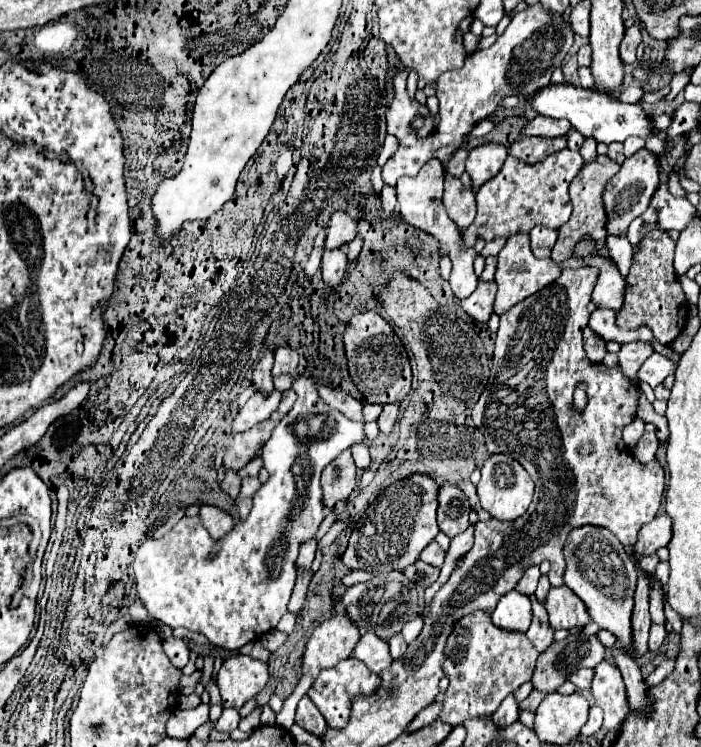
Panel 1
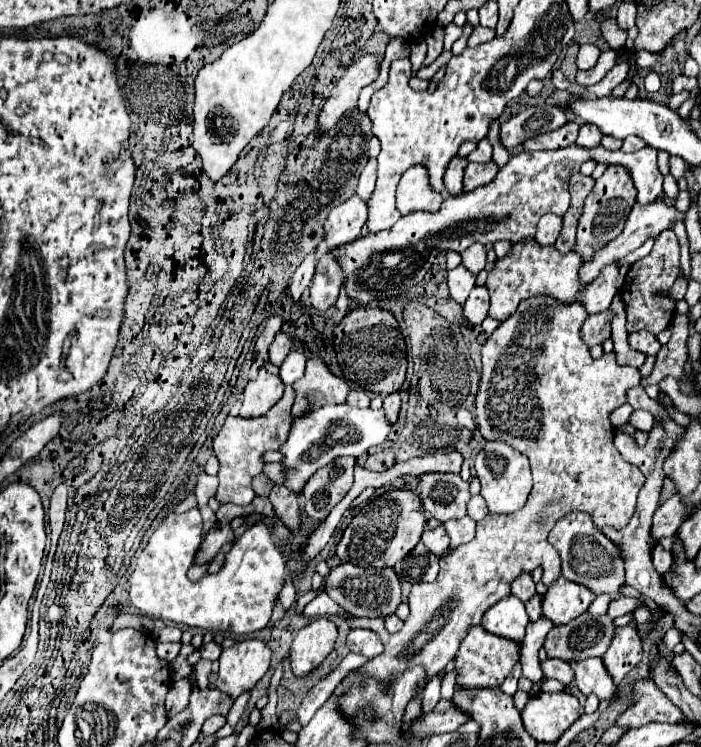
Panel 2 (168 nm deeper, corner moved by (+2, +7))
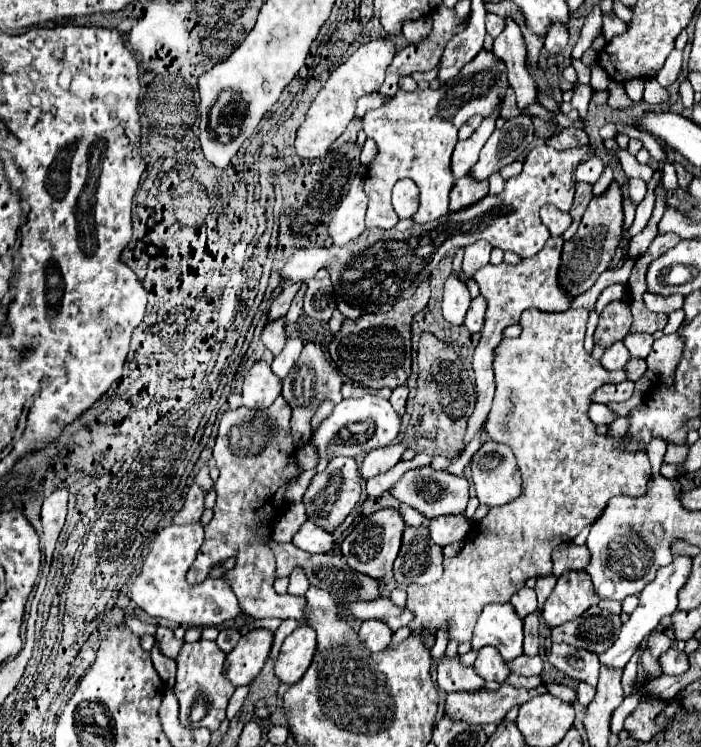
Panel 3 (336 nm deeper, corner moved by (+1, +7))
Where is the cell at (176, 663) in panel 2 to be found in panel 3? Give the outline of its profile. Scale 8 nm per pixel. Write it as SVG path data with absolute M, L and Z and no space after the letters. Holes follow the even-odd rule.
M158 627L158 631L156 631L156 641L160 641L162 653L168 655L170 659L176 659L176 655L180 653L180 649L182 649L182 645L184 645L184 641L176 639L174 633L172 633L172 629L168 629L168 627Z

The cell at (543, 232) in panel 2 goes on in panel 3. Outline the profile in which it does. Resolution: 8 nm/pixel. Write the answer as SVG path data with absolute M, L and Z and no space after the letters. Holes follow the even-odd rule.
M546 205L544 209L540 209L540 219L548 227L552 237L562 235L566 231L566 227L570 225L570 221L572 221L568 213L564 213L564 211L560 211L560 209L552 207L552 205Z

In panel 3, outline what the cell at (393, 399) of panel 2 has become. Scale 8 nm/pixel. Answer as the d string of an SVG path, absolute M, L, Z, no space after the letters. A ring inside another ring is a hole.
M396 387L390 395L390 403L394 407L394 411L402 417L404 415L404 407L406 407L406 397L408 397L408 389L406 387Z

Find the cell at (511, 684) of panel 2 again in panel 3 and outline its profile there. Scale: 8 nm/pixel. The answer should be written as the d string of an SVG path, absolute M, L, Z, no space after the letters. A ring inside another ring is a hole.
M510 603L486 605L472 637L472 647L494 645L504 661L512 661L524 655L524 623Z

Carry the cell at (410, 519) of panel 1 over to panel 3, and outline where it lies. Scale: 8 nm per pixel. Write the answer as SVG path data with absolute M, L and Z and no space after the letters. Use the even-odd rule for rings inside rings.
M384 507L368 517L364 517L360 523L356 523L352 533L342 541L340 551L354 571L370 575L374 579L382 579L388 571L392 571L394 559L402 547L404 529L406 529L406 523L404 523L402 515L398 513L398 509Z

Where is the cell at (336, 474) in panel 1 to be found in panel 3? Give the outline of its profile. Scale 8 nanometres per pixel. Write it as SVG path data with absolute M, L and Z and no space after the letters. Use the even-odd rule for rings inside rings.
M340 457L332 459L332 463L324 469L324 473L316 473L312 477L312 483L302 499L306 507L306 515L310 521L320 525L324 531L332 533L352 511L352 507L358 503L362 491L362 481L360 481L360 471L358 465L352 457Z

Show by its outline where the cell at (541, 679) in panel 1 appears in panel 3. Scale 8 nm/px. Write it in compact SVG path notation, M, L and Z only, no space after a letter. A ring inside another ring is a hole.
M596 605L578 619L554 627L552 643L566 643L578 649L586 647L586 651L592 653L604 653L612 645L612 637L616 641L620 635L620 627L622 621L618 615L612 615Z

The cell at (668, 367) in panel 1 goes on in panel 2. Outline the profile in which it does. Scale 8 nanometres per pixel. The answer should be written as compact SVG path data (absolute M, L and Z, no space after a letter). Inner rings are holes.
M617 293L613 303L611 303L611 309L615 311L615 319L611 321L611 327L613 327L613 345L615 345L615 355L617 355L617 363L623 363L623 365L631 365L631 367L641 367L643 361L645 361L645 355L631 349L627 339L625 339L625 305L621 301L621 295Z

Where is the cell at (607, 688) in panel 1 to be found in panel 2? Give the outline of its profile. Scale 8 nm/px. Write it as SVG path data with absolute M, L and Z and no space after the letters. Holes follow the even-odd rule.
M581 659L581 661L569 661L573 673L575 673L575 685L581 693L589 695L595 693L601 701L609 699L615 693L615 683L611 681L605 665L601 659Z

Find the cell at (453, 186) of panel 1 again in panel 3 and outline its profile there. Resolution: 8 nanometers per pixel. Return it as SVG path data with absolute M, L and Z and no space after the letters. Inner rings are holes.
M488 117L488 119L482 121L482 125L474 131L474 135L470 139L458 141L458 145L456 145L454 153L452 153L452 175L456 179L464 177L476 165L480 149L484 147L484 143L488 141L488 137L494 131L494 123L496 123L496 119Z

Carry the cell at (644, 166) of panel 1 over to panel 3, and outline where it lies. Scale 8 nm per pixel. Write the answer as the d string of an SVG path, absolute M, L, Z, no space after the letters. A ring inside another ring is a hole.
M612 181L610 187L602 195L594 195L588 203L588 209L580 221L578 233L564 243L562 265L560 265L560 283L564 283L566 291L572 295L580 295L588 291L602 271L608 267L608 259L612 259L616 247L620 245L624 229L624 197L618 181Z

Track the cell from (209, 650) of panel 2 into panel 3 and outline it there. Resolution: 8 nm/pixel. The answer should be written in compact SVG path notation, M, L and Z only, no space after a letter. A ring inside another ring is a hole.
M200 639L196 643L186 643L182 647L182 651L176 659L178 673L176 673L176 685L174 687L176 687L176 697L180 701L180 723L184 727L196 727L190 713L198 701L202 701L202 707L206 709L202 723L206 723L206 719L210 719L206 723L206 727L214 727L214 731L216 731L220 727L220 723L226 719L226 705L234 693L234 687L228 685L228 679L224 679L224 675L222 675L224 659L226 659L226 653L214 641Z

